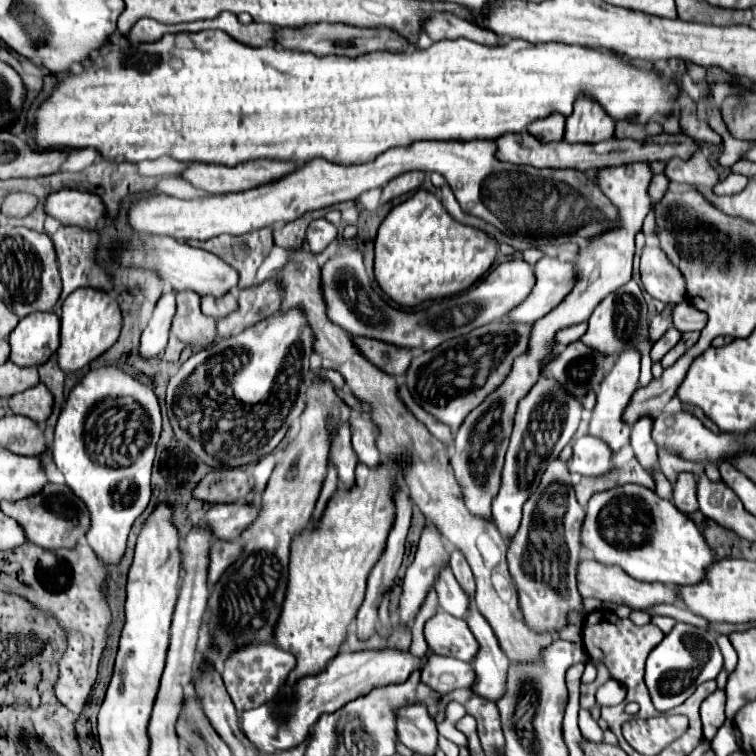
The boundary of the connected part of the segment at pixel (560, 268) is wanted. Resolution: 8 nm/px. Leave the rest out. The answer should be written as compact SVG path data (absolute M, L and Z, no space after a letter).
M542 257L534 265L536 285L516 309L512 309L506 317L508 323L528 323L532 325L546 313L554 309L568 295L574 285L574 265L572 263L558 263L556 259Z

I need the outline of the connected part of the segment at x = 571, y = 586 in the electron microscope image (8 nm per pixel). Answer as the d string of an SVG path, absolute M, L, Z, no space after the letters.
M552 461L536 493L526 501L520 529L508 547L508 567L518 585L524 621L534 631L556 633L556 629L566 625L566 613L580 611L582 607L582 597L576 587L582 549L582 521L584 509L574 497L568 465L562 461Z

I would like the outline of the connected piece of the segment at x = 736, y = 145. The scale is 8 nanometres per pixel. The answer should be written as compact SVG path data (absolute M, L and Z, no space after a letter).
M730 133L722 139L724 139L724 153L718 157L718 165L722 165L722 167L730 167L736 161L740 161L742 153L752 145L752 143L746 143L746 141L738 141Z

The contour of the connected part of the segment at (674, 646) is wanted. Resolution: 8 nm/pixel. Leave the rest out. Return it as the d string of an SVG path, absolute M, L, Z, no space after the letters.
M676 623L674 629L662 639L662 643L654 647L652 653L648 655L644 679L654 707L664 713L684 703L700 683L716 679L720 671L722 671L722 653L720 647L716 645L716 635L706 629L698 629L694 625Z

